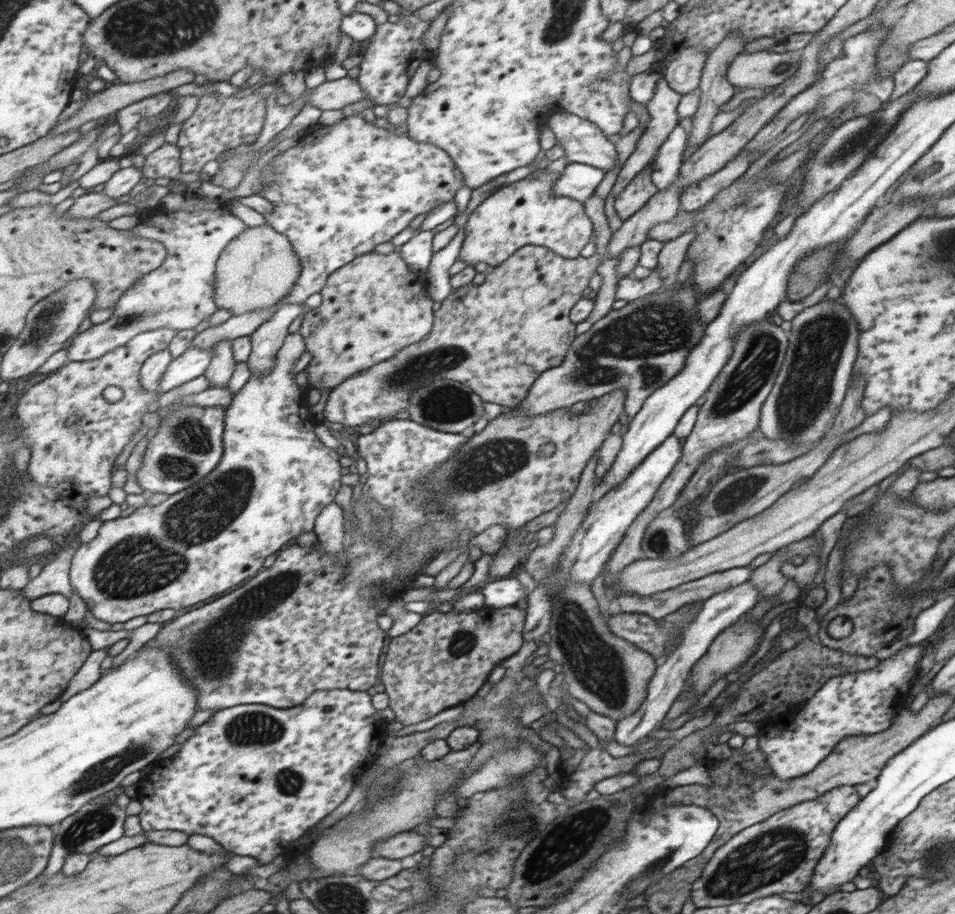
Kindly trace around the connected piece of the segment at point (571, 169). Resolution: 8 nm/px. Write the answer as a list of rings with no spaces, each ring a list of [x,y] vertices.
[[[568,163],[552,186],[552,194],[585,202],[587,196],[593,194],[604,173],[594,166]]]

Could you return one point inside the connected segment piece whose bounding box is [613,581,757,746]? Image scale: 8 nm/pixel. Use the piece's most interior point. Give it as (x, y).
(667, 682)

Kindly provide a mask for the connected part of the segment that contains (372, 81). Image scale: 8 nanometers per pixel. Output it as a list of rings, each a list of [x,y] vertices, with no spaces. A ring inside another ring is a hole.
[[[404,14],[395,24],[379,24],[376,26],[373,37],[363,54],[362,62],[358,65],[359,73],[356,81],[368,98],[376,105],[389,105],[397,101],[404,94],[410,76],[415,72],[418,64],[429,56],[419,39],[426,32],[431,22],[425,22],[418,16]]]

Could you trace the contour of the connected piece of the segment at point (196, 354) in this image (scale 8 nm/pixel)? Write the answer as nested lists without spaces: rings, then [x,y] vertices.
[[[189,347],[182,355],[174,358],[160,380],[160,392],[169,392],[193,378],[206,374],[213,358],[212,347]]]

